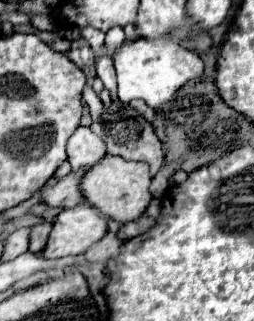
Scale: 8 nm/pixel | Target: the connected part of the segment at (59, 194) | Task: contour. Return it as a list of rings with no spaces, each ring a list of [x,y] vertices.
[[[80,168],[80,172],[70,172],[62,178],[46,182],[46,186],[40,192],[42,204],[46,204],[50,208],[74,208],[74,206],[78,206],[82,202],[82,194],[78,194],[78,178],[82,178],[82,168]]]

